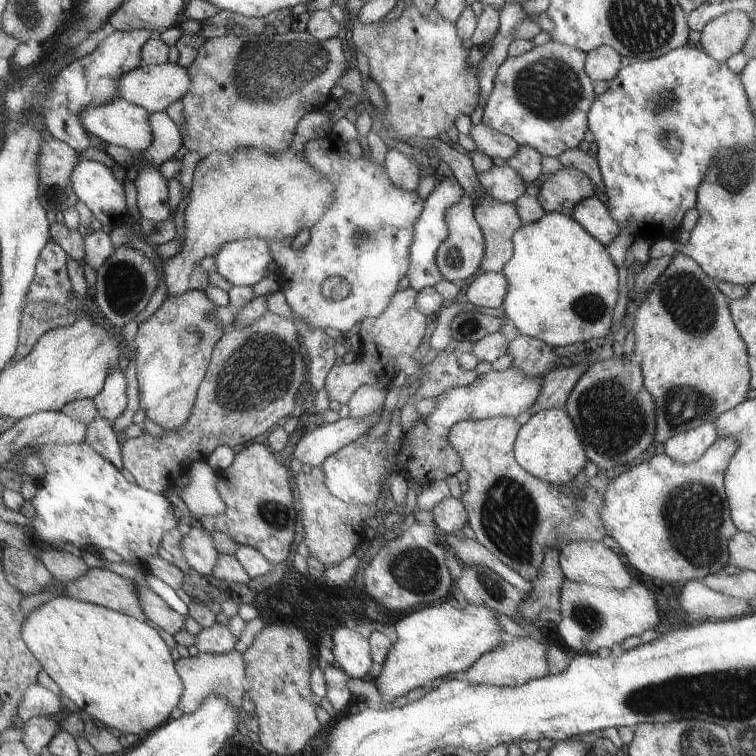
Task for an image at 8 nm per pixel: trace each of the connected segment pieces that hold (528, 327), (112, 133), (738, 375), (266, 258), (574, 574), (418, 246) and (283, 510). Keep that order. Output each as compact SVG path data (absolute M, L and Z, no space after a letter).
M551 212L535 224L523 224L513 234L513 258L501 274L509 282L501 306L521 336L557 348L607 334L619 276L601 242L571 216Z
M115 100L107 106L89 106L83 114L83 124L87 126L87 130L93 136L99 136L101 140L105 140L107 144L115 144L115 146L123 146L133 154L143 154L147 152L153 142L155 142L155 130L153 130L153 122L151 122L151 112L139 104L133 104L129 100Z
M673 254L671 264L651 284L645 300L635 310L635 354L641 356L643 384L657 402L657 436L653 446L665 444L677 434L689 432L701 424L713 424L717 416L729 412L745 398L751 398L751 368L747 344L737 332L729 298L725 298L713 278L689 256Z
M243 240L229 242L215 256L217 274L233 282L233 286L253 286L261 282L267 274L267 266L275 262L273 248L269 240Z
M569 542L557 556L565 580L619 592L631 586L627 568L603 542Z
M445 178L445 180L441 180L441 184L437 186L437 190L427 198L425 212L423 212L423 216L421 216L417 228L415 228L415 240L413 240L411 256L409 256L411 268L409 268L409 274L407 274L407 280L405 280L407 286L413 286L413 288L417 288L419 292L423 292L423 290L427 290L427 288L433 288L433 286L439 284L441 280L445 280L445 274L443 274L441 268L439 268L437 256L439 256L441 246L445 244L445 240L447 240L449 234L451 234L451 228L449 228L449 222L447 222L447 212L449 212L449 208L457 206L463 198L465 198L463 186L461 186L455 178Z
M251 444L241 450L231 468L217 470L223 500L227 502L227 512L219 516L199 518L199 526L215 532L225 532L233 536L241 546L259 548L273 564L281 564L289 558L295 540L295 474L275 458L275 452L265 444Z

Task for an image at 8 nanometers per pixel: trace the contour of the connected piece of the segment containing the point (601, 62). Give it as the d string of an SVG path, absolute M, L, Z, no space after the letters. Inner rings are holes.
M601 46L595 48L591 52L587 52L585 58L585 70L589 74L589 78L593 80L615 80L617 72L621 72L621 56L615 48L611 46Z

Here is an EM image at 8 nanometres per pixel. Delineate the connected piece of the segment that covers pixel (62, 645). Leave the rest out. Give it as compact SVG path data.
M57 596L27 616L23 636L33 654L45 666L49 678L61 688L79 712L87 712L95 722L117 728L125 734L153 734L171 720L171 712L179 708L185 696L185 680L177 670L177 660L161 634L143 620L117 612L113 608L85 602L71 596Z

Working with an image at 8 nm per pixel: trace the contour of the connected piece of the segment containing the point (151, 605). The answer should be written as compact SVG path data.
M135 580L137 588L139 588L139 596L141 596L141 602L143 602L143 608L149 616L149 620L157 626L161 626L165 632L169 632L171 636L185 630L185 618L183 614L179 614L177 610L173 610L169 606L169 602L159 596L155 590L149 590L145 586L145 582L141 580Z

